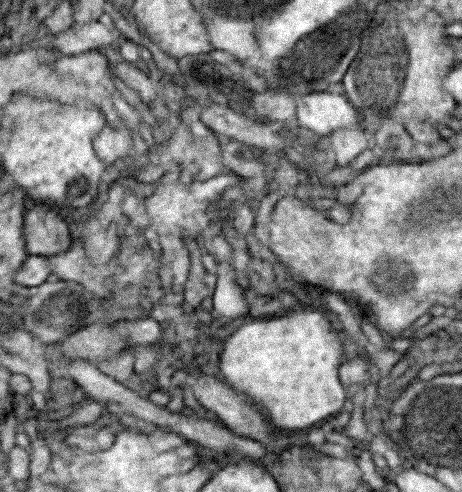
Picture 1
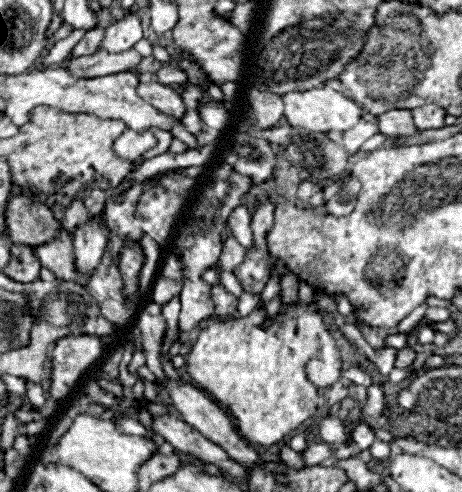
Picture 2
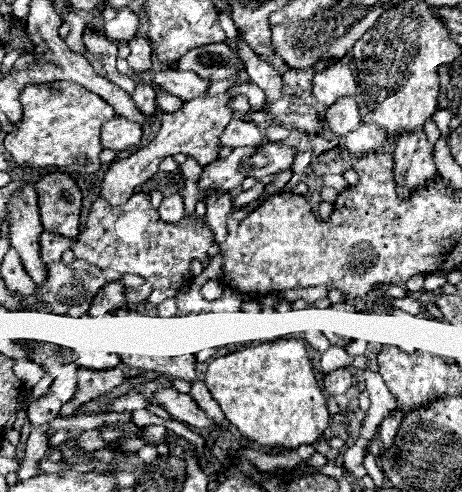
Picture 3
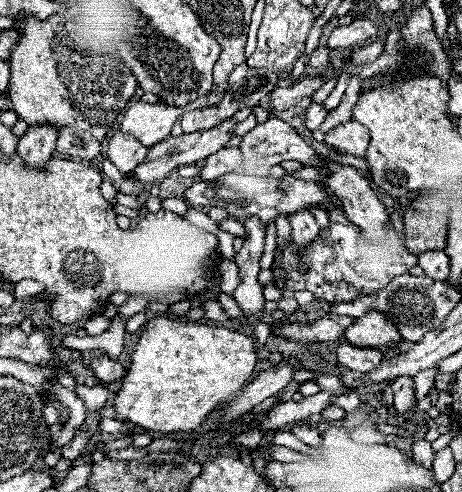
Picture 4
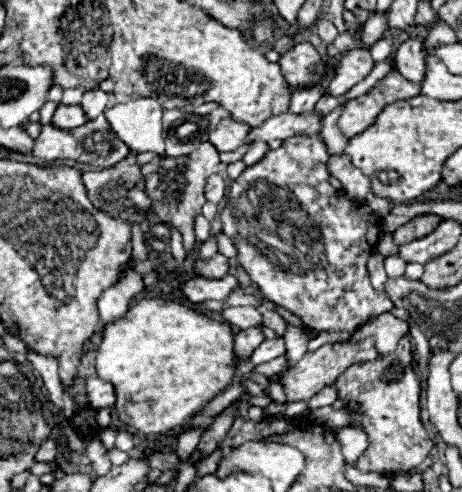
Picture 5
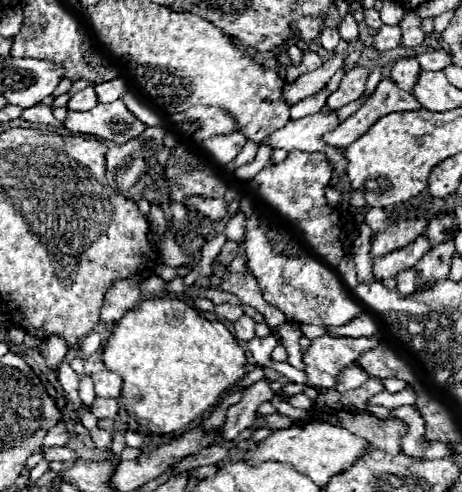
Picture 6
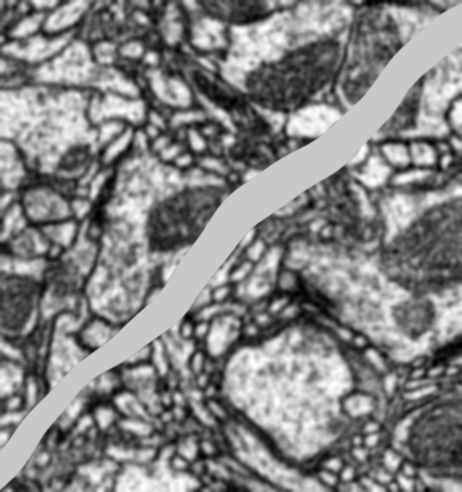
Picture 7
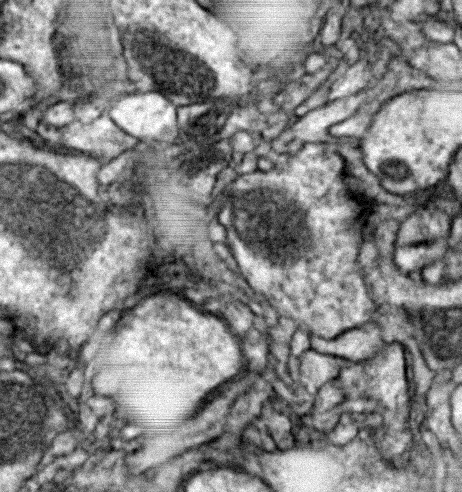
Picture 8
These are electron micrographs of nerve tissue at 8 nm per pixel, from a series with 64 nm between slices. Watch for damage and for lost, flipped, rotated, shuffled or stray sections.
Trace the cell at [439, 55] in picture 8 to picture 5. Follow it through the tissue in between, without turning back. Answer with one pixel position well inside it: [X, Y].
[440, 85]

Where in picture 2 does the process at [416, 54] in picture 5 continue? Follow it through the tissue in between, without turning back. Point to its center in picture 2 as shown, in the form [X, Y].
[124, 36]

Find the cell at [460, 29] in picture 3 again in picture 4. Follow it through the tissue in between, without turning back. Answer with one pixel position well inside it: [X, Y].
[2, 47]

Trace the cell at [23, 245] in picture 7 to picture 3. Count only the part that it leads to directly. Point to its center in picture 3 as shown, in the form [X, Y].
[51, 247]

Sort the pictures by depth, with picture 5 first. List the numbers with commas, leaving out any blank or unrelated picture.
5, 6, 8, 7, 2, 1, 4, 3

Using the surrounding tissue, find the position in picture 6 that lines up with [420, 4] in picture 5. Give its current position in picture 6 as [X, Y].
[423, 25]

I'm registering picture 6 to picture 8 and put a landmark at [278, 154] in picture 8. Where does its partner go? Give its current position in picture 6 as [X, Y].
[264, 163]

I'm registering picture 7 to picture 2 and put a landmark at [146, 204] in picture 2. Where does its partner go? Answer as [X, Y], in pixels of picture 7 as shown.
[117, 196]

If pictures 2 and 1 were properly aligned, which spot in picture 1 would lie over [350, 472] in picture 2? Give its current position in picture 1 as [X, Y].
[369, 476]

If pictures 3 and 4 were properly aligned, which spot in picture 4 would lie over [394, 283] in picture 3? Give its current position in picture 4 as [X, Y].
[50, 287]

